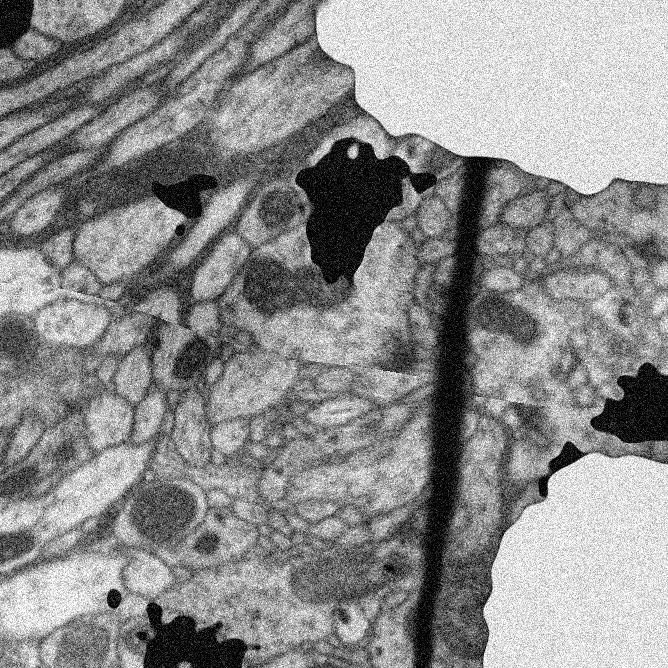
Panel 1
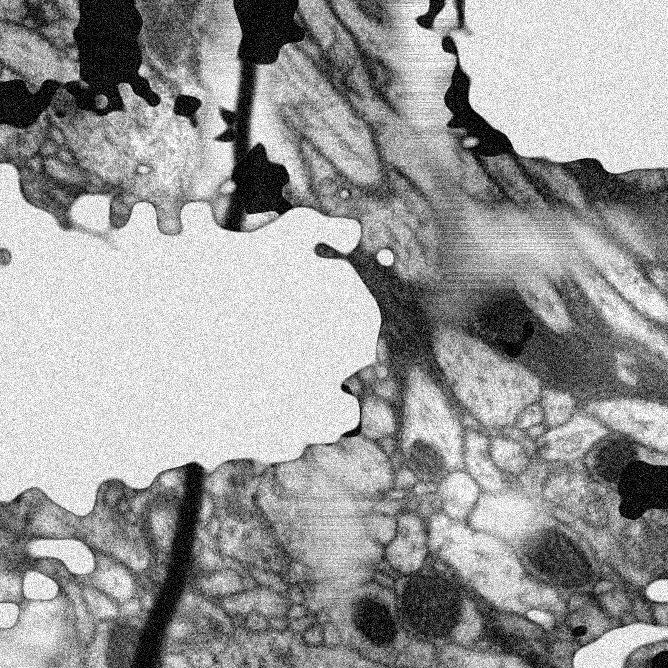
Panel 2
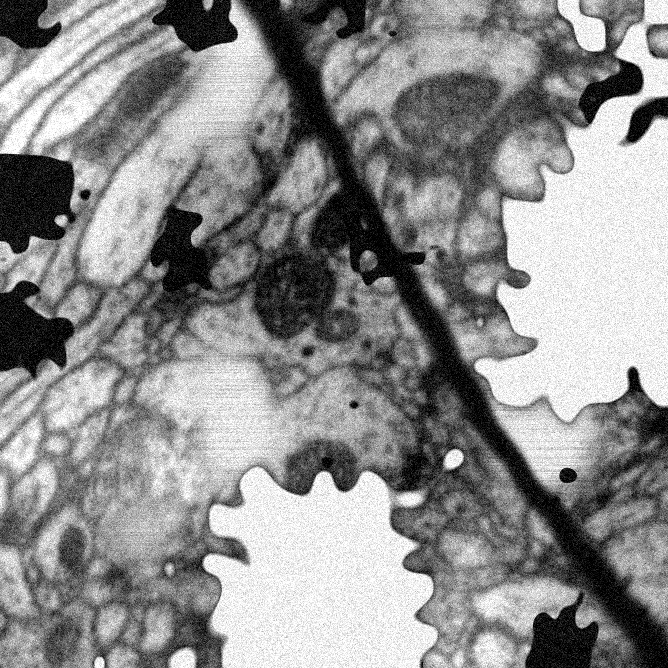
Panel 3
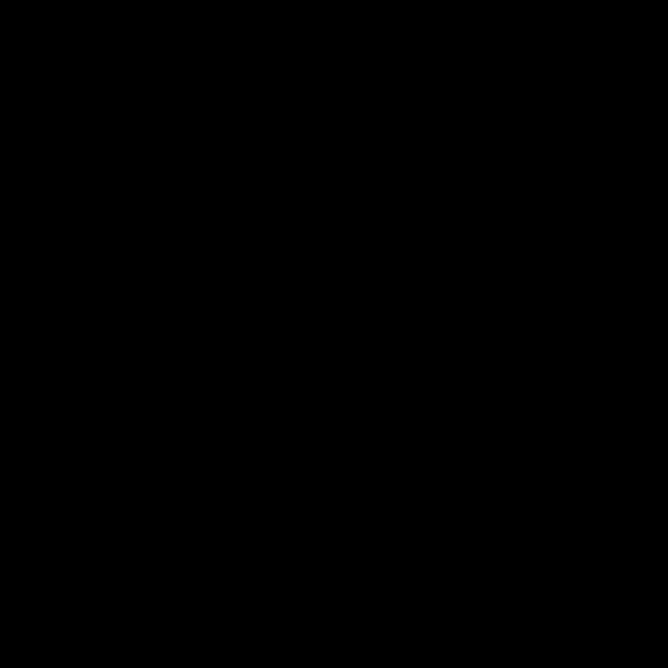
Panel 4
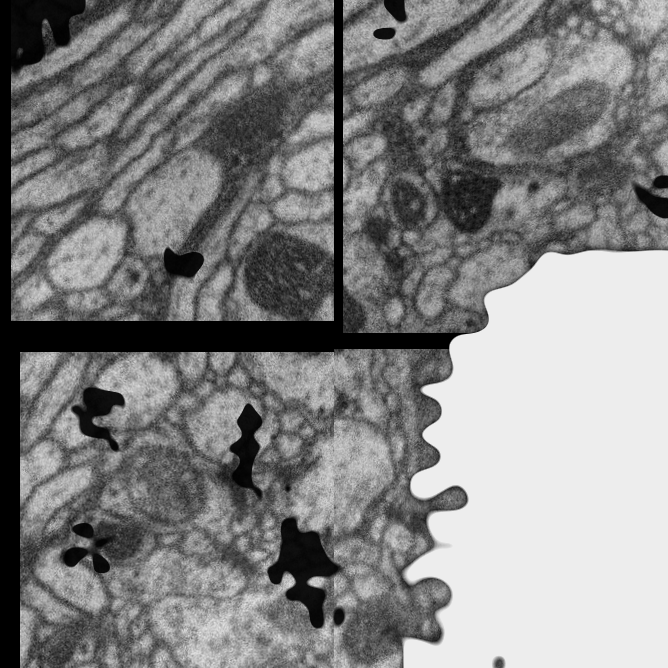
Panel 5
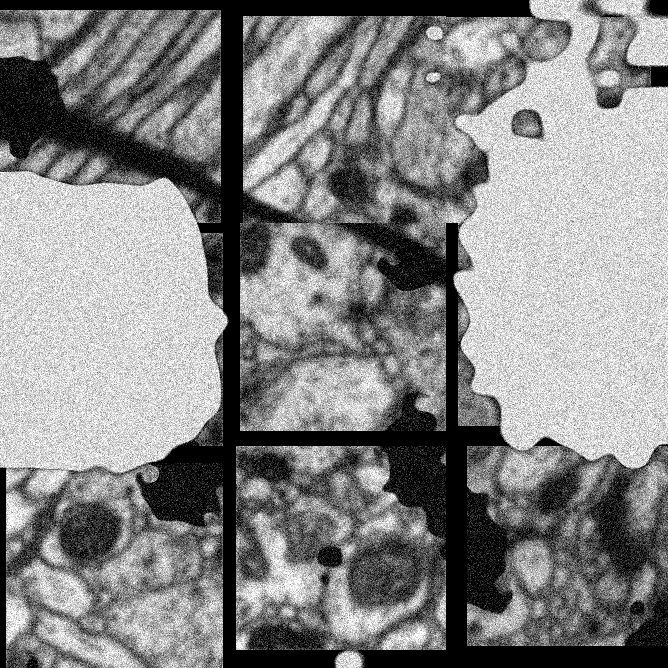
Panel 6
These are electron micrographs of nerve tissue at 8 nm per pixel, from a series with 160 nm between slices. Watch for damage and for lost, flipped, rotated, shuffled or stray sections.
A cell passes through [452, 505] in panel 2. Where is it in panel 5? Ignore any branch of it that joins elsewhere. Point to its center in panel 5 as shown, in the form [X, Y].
[49, 497]

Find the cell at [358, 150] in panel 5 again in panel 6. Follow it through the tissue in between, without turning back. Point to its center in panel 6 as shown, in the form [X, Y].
[320, 152]

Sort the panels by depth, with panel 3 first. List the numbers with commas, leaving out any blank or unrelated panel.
3, 5, 6, 1, 2

